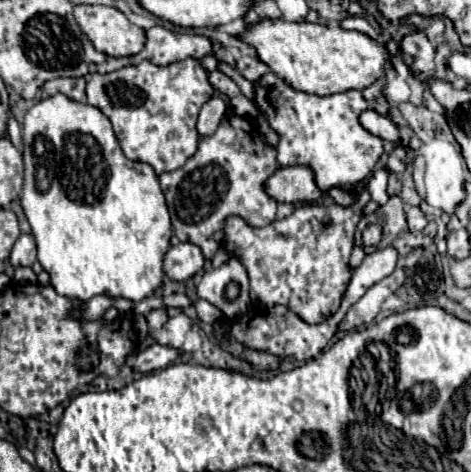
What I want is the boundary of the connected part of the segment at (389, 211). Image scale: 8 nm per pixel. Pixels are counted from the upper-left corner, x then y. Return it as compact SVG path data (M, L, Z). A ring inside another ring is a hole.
M392 197L378 211L374 211L370 215L364 215L360 219L356 231L362 231L368 223L382 223L384 225L384 241L378 247L386 247L388 243L392 243L392 239L396 239L396 233L400 233L406 227L406 219L404 219L404 211L402 211L402 201L398 197Z

